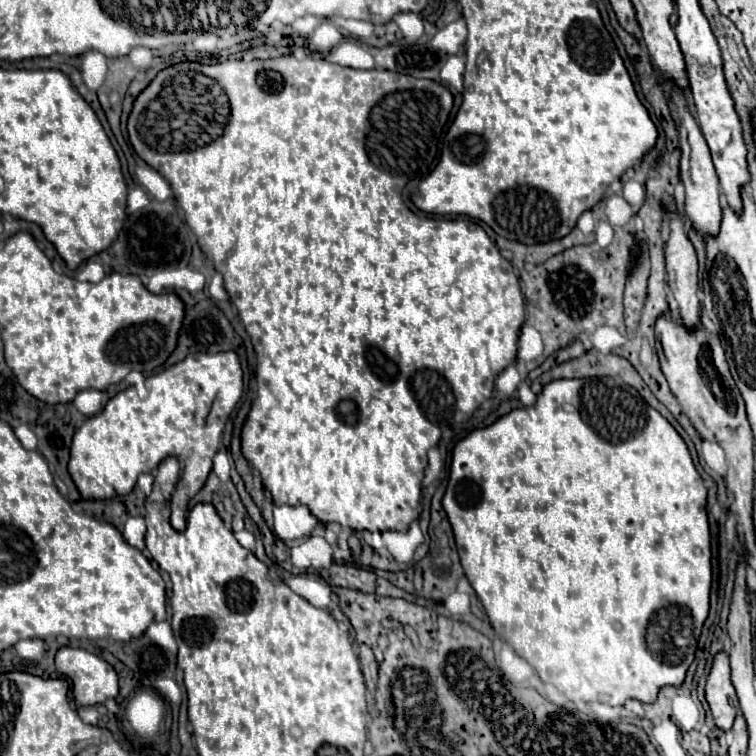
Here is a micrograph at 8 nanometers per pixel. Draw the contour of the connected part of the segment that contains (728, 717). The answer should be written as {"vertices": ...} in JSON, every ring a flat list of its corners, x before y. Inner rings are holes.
{"vertices":[[725,650,715,654,715,658,713,658,713,666,707,676,705,696,707,696,707,702,709,702,717,728,729,732,733,726,733,720,739,712,739,700,737,700,737,692,731,682,729,656]]}

